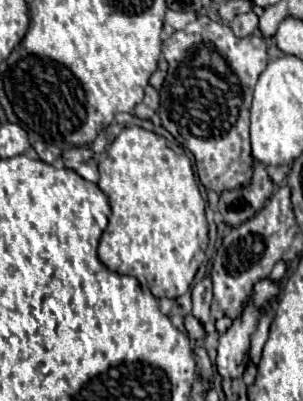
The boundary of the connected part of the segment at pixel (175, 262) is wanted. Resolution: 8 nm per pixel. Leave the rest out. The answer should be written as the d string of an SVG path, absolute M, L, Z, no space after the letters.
M132 126L124 128L120 136L110 144L108 158L100 162L100 190L108 196L112 214L108 218L108 228L104 230L98 246L98 258L118 274L128 274L146 282L156 298L176 300L190 290L196 270L204 262L208 246L208 222L206 222L206 202L200 196L192 162L182 152L176 154L158 134L144 128Z

